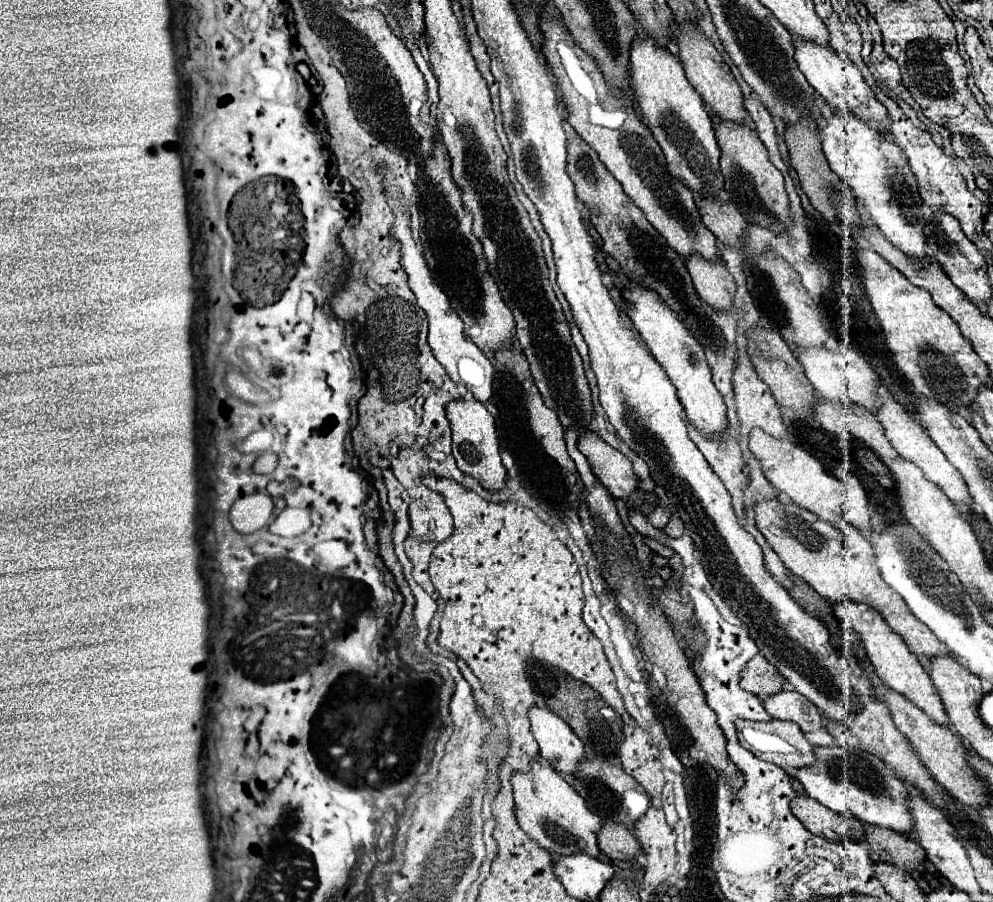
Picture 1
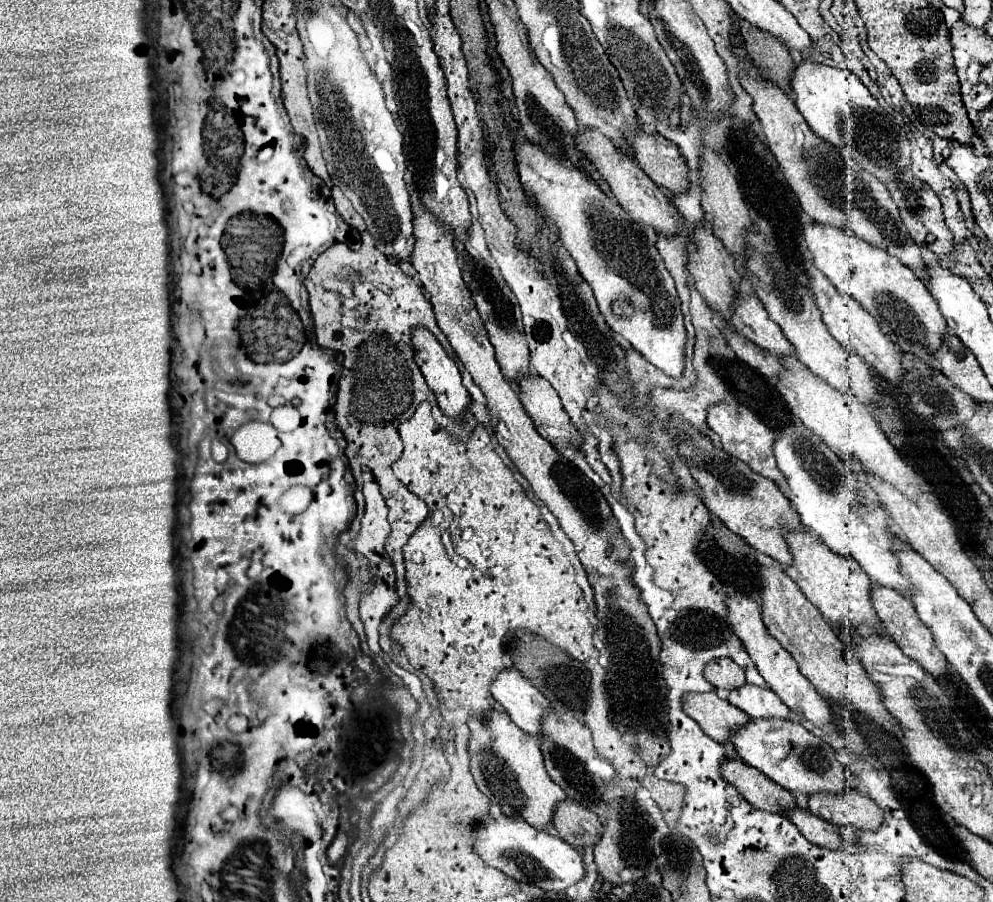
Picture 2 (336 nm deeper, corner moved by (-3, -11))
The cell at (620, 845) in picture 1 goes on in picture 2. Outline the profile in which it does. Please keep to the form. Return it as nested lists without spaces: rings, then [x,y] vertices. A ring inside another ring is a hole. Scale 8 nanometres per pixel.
[[[569,797],[555,805],[553,827],[563,841],[577,849],[595,845],[603,829],[599,817],[593,811]]]

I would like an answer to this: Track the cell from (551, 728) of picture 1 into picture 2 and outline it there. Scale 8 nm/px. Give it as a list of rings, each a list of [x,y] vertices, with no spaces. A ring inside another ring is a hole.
[[[503,669],[497,673],[497,677],[491,683],[491,695],[497,703],[503,705],[503,709],[509,713],[511,721],[521,727],[523,731],[527,731],[529,735],[541,739],[541,717],[545,717],[549,713],[549,701],[545,699],[545,695],[533,687],[517,669]]]

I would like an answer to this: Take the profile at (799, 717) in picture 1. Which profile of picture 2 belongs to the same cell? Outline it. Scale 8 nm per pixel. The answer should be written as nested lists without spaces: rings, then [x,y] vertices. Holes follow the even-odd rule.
[[[745,683],[737,689],[731,689],[727,701],[739,707],[743,713],[747,713],[753,719],[763,719],[763,717],[783,717],[785,719],[789,715],[789,709],[769,687],[757,687],[757,685]]]

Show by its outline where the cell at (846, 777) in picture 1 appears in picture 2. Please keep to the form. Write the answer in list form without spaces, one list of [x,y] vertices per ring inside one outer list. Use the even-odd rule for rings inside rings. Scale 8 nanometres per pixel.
[[[751,719],[743,727],[737,727],[729,743],[733,743],[737,755],[751,767],[759,769],[777,785],[789,791],[801,791],[805,795],[817,791],[835,791],[851,787],[847,783],[847,771],[837,761],[837,753],[819,737],[811,735],[801,723],[789,719]]]

